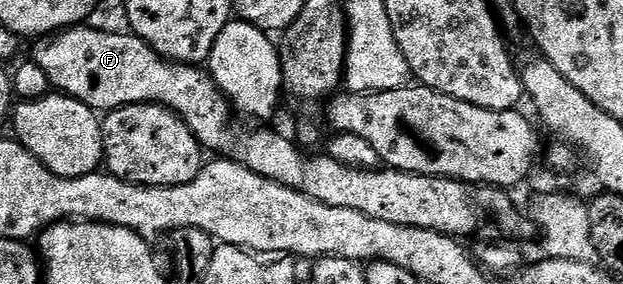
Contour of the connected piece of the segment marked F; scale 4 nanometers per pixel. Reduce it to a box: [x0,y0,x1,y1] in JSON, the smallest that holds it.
[32,25,533,238]

